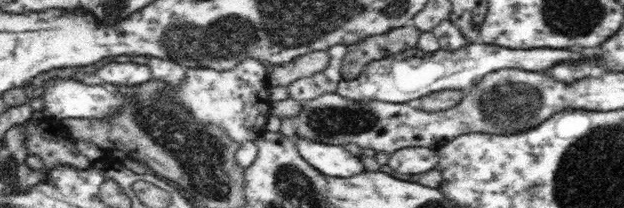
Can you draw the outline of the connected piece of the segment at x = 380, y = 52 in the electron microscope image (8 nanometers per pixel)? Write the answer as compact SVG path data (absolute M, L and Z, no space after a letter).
M413 24L390 29L384 34L368 36L346 45L341 66L341 78L356 78L360 70L375 60L380 60L417 46L421 30Z

